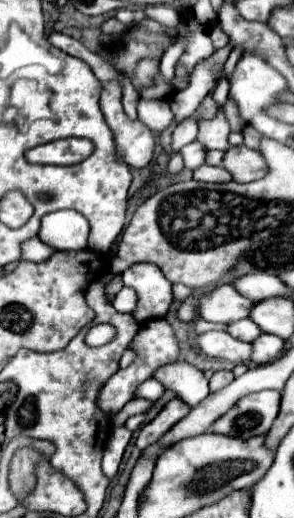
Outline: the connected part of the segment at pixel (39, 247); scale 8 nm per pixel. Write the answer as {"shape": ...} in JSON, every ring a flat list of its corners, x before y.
{"shape":[[32,238,28,242,22,244,22,260,32,260,32,262,44,262,48,260,52,254,56,252,56,248,46,246,42,240]]}

